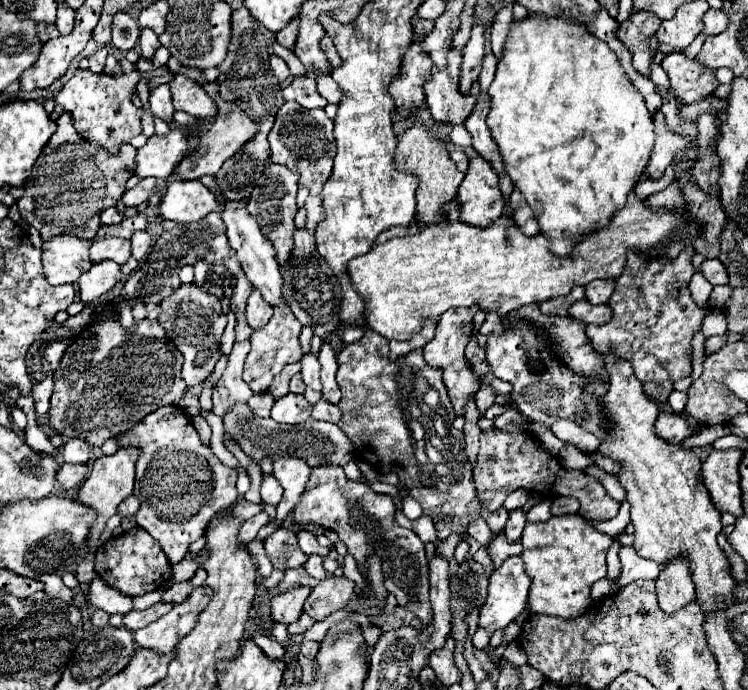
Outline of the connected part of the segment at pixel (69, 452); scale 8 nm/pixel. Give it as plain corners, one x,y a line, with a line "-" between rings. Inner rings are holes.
70,438
64,446
62,446
62,456
64,462
72,462
72,464
86,464
90,460
90,444
86,444
86,440
78,440
78,438

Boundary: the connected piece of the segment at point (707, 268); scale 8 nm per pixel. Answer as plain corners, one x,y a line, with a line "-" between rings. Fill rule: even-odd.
706,260
700,270
710,284
728,284
728,272
720,260

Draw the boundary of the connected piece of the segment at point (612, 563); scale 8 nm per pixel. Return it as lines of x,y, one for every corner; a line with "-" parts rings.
616,542
610,552
608,552
608,576
612,582
618,580
620,572
622,572
622,564
620,564
620,558
618,558
618,550
620,550
620,542

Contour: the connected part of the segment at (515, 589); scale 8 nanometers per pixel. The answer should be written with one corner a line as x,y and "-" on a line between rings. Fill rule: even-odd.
510,556
500,568
496,568
490,576
490,586
488,586
488,598
484,606
480,608
480,618
478,618
478,628
472,634
472,646
478,650
486,650
490,636
496,630
506,628
516,616
524,610
526,600
528,600
528,590
530,590
530,578
524,572
524,564
520,556

